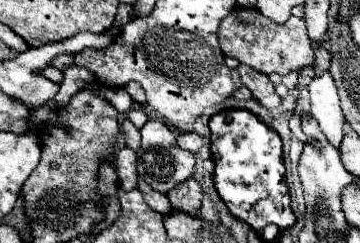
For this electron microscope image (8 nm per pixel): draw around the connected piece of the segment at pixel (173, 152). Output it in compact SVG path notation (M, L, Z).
M157 119L147 121L141 129L141 137L143 137L143 143L141 143L141 149L137 151L137 171L139 171L139 177L145 183L149 183L155 191L169 193L179 183L193 177L195 155L179 149L175 141L175 133L163 121L157 121Z

